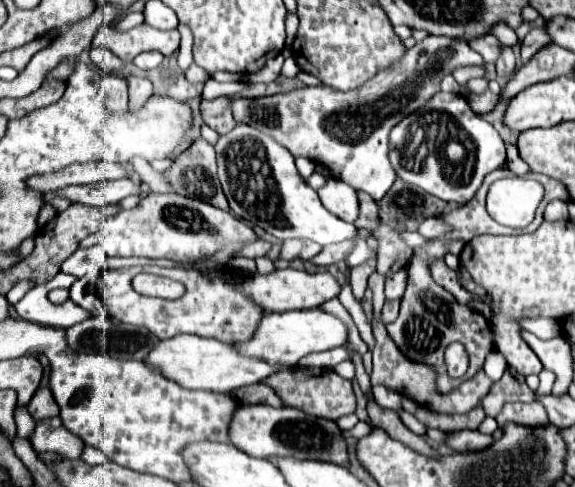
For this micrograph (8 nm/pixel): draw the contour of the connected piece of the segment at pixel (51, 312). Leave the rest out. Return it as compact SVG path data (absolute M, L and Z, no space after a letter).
M57 273L49 283L37 285L31 289L17 305L17 313L21 319L37 323L37 325L49 325L49 327L71 327L73 323L81 323L88 317L88 313L80 306L68 299L61 305L55 305L49 301L49 291L57 287L71 287L71 283L77 277L67 273Z

